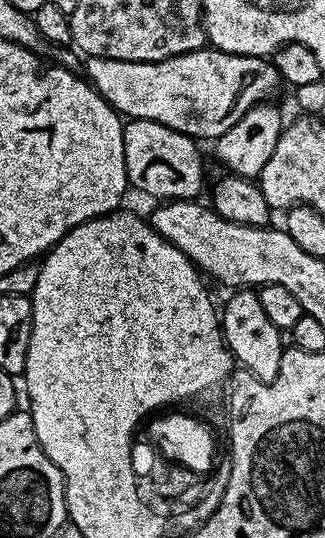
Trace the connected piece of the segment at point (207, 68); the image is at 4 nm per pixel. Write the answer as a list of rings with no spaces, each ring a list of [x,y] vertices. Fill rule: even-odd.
[[[211,47],[195,49],[161,61],[119,61],[105,57],[90,57],[83,63],[85,64],[83,72],[86,74],[88,84],[117,113],[128,119],[162,123],[174,131],[185,133],[187,137],[197,139],[221,137],[226,131],[230,131],[230,127],[234,127],[234,123],[238,123],[238,119],[242,119],[242,115],[246,115],[246,111],[267,102],[276,85],[281,84],[278,71],[271,60],[223,53],[221,49]]]

